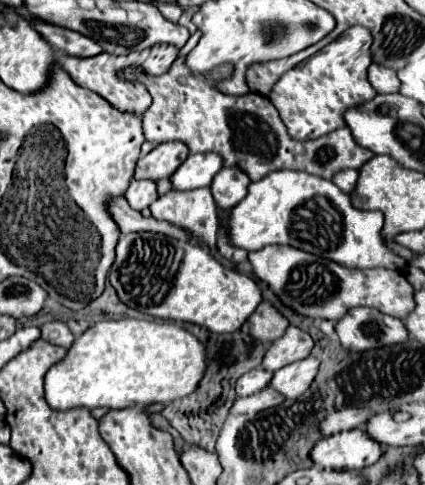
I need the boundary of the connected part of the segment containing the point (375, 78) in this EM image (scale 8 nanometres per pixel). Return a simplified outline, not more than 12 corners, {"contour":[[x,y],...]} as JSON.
{"contour":[[370,64],[368,80],[378,94],[398,92],[394,70]]}

